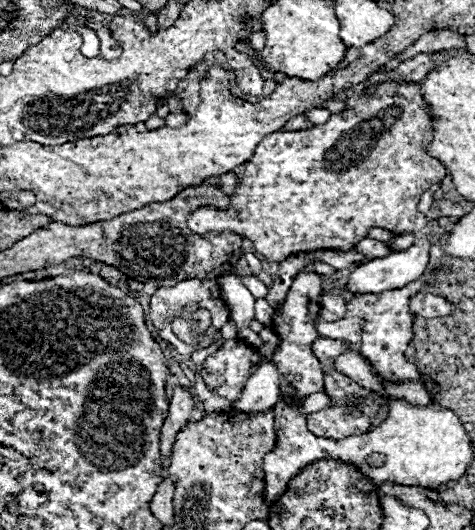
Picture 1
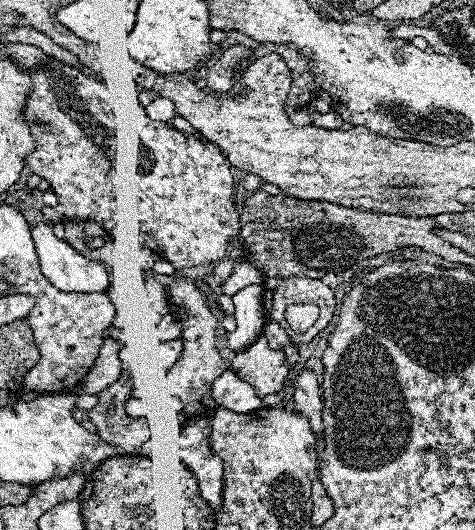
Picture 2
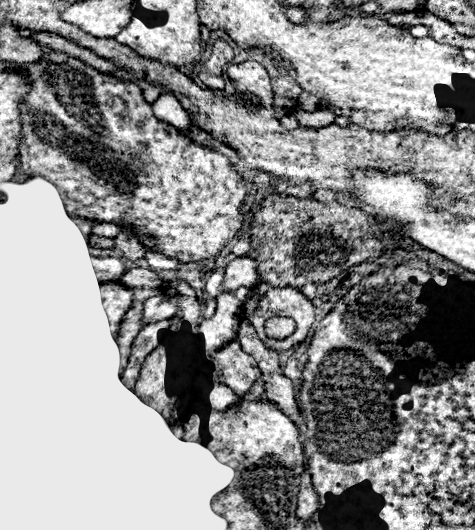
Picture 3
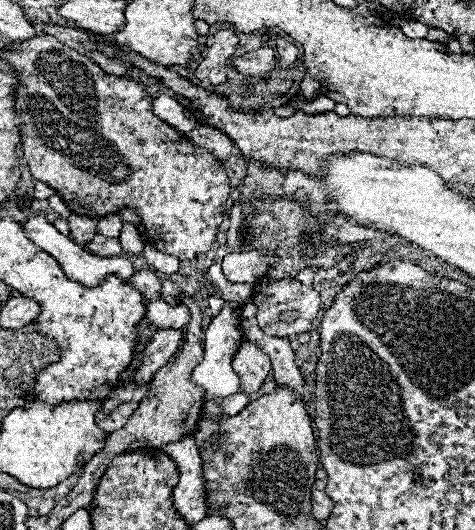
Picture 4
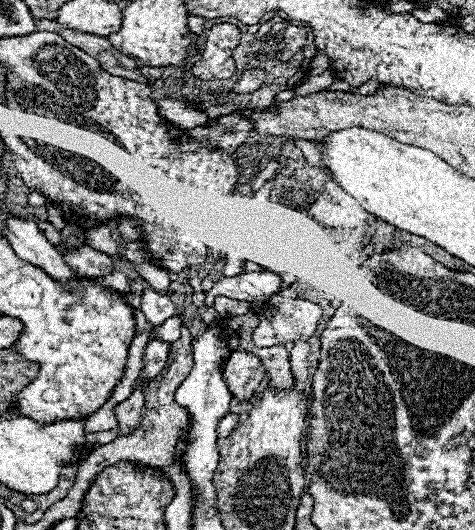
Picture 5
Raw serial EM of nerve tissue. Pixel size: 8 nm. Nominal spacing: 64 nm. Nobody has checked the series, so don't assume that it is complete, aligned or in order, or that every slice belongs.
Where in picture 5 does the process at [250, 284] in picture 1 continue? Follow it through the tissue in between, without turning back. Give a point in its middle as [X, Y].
[257, 287]

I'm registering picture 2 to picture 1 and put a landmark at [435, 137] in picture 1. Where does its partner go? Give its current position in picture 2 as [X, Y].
[34, 130]

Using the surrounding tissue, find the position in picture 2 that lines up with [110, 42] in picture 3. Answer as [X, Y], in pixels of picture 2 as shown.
[92, 45]

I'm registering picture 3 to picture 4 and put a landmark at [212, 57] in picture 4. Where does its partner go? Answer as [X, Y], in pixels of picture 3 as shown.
[209, 59]

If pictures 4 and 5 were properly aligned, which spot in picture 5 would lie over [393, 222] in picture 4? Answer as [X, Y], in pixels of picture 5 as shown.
[400, 211]

